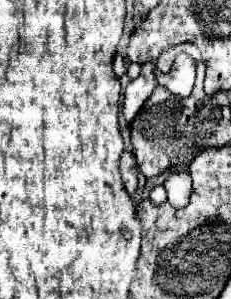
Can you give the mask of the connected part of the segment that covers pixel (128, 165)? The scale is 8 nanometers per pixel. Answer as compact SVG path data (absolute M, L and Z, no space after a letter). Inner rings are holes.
M128 152L122 154L120 158L120 174L124 180L124 188L128 194L134 194L136 186L138 186L138 178L136 178L136 158Z

